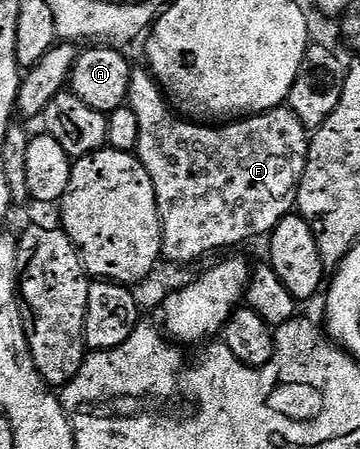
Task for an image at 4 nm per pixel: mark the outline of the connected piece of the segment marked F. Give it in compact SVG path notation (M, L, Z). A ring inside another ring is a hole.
M144 67L132 70L126 105L138 118L138 143L134 152L154 183L160 230L164 236L162 257L165 262L192 265L219 249L232 249L251 237L271 234L280 220L296 209L296 192L306 171L310 133L292 109L270 109L219 127L189 121L177 114L156 78ZM180 225L208 225L208 230L205 233L187 233L180 229Z

